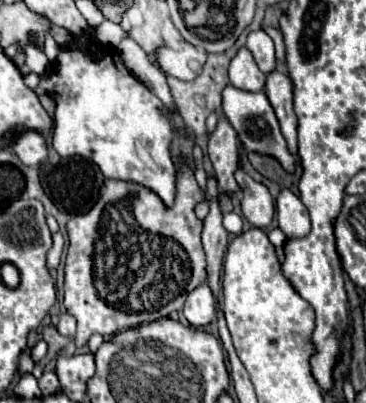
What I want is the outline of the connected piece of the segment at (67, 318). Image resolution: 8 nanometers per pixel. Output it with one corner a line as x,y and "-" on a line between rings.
62,313
60,315
60,323
58,323
58,331
62,335
70,335
72,337
76,333
76,319
72,315
68,315
68,313

